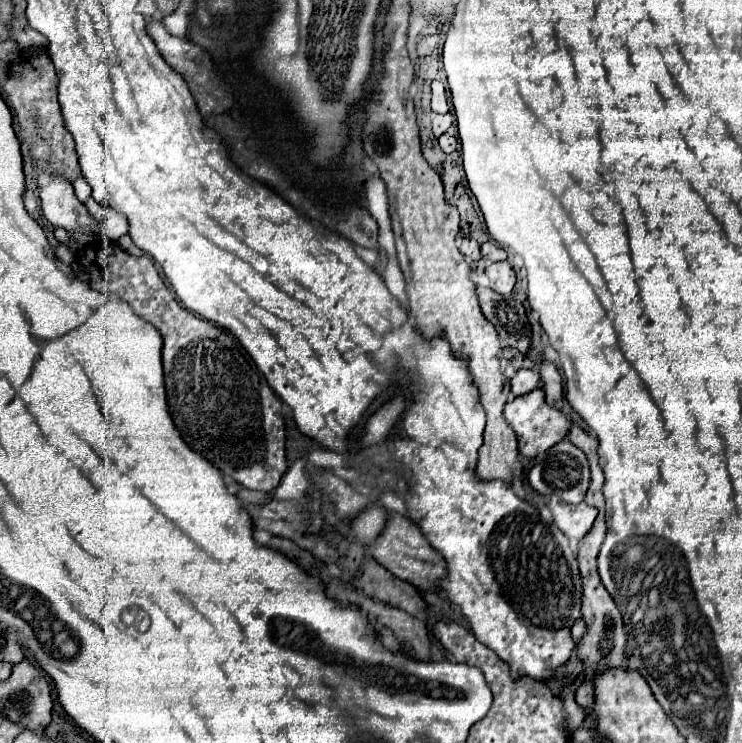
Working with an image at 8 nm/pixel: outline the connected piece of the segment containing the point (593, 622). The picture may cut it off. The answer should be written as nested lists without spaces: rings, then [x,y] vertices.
[[[591,530],[587,538],[579,542],[579,570],[583,576],[583,622],[585,622],[585,634],[577,644],[577,658],[583,662],[585,678],[581,686],[575,692],[575,702],[579,702],[585,710],[593,708],[593,680],[597,672],[609,670],[609,668],[629,668],[629,656],[627,656],[627,636],[623,630],[621,614],[613,602],[613,598],[607,594],[605,586],[601,584],[599,572],[597,572],[597,554],[603,544],[605,530]]]

